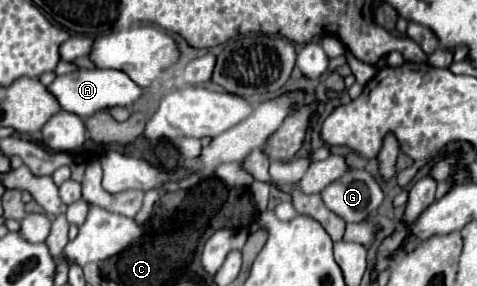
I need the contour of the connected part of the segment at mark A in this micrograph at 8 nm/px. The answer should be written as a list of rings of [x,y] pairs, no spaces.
[[[96,68],[76,70],[76,72],[70,72],[70,74],[58,76],[48,86],[48,90],[58,98],[62,110],[74,112],[82,118],[86,118],[86,116],[90,116],[98,110],[110,108],[110,106],[130,106],[142,94],[142,88],[136,86],[136,82],[132,82],[132,78],[128,78],[128,74],[124,74],[122,70],[96,70]]]

